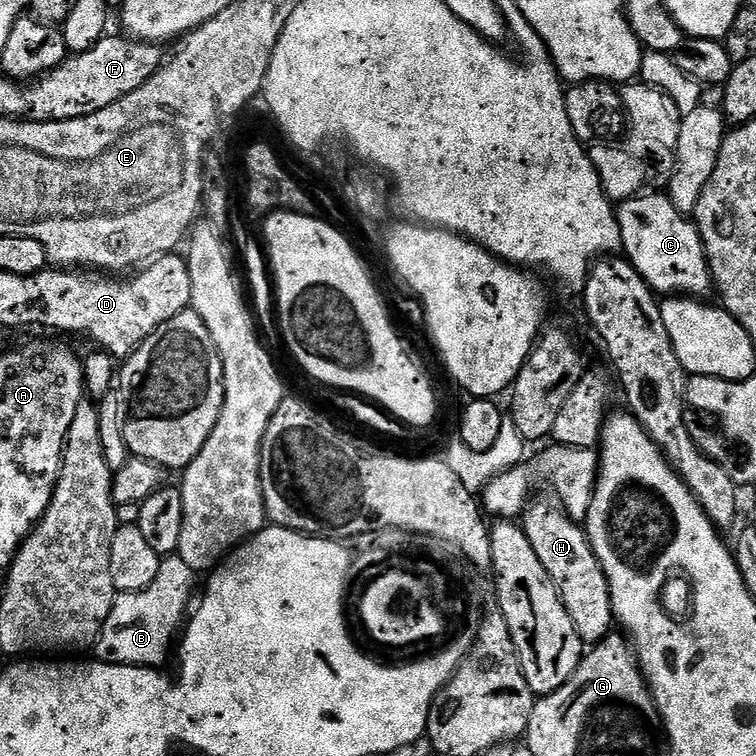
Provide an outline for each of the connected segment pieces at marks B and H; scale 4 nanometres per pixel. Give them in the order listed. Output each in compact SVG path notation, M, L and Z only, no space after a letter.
M173 554L163 557L158 578L154 578L154 582L146 586L146 590L121 592L117 595L110 610L110 618L106 618L100 639L94 645L95 659L103 664L134 664L137 668L160 668L168 656L168 647L171 644L173 647L174 637L181 631L186 613L193 603L192 587L196 584L195 579L197 577L192 568L186 566L181 556Z
M555 499L538 500L529 503L523 513L524 533L530 538L530 546L534 546L534 554L538 554L542 566L546 566L554 586L560 591L570 622L574 622L574 630L578 630L585 646L595 646L613 631L612 587L583 527L571 520Z

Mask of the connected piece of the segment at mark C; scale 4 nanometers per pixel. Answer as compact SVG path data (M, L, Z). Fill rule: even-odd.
M668 195L647 196L625 200L616 208L618 226L624 243L623 255L635 266L653 293L703 297L703 292L707 288L711 289L713 283L700 231L689 217L683 216L676 209Z

